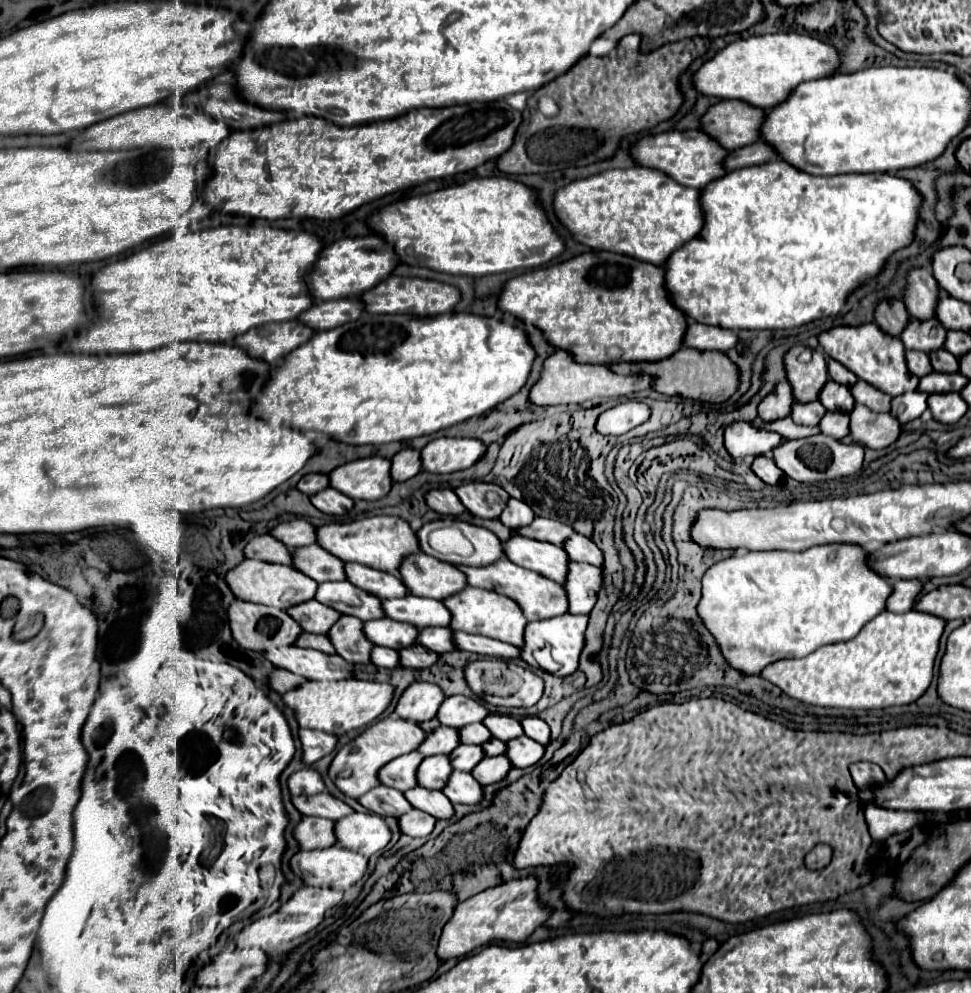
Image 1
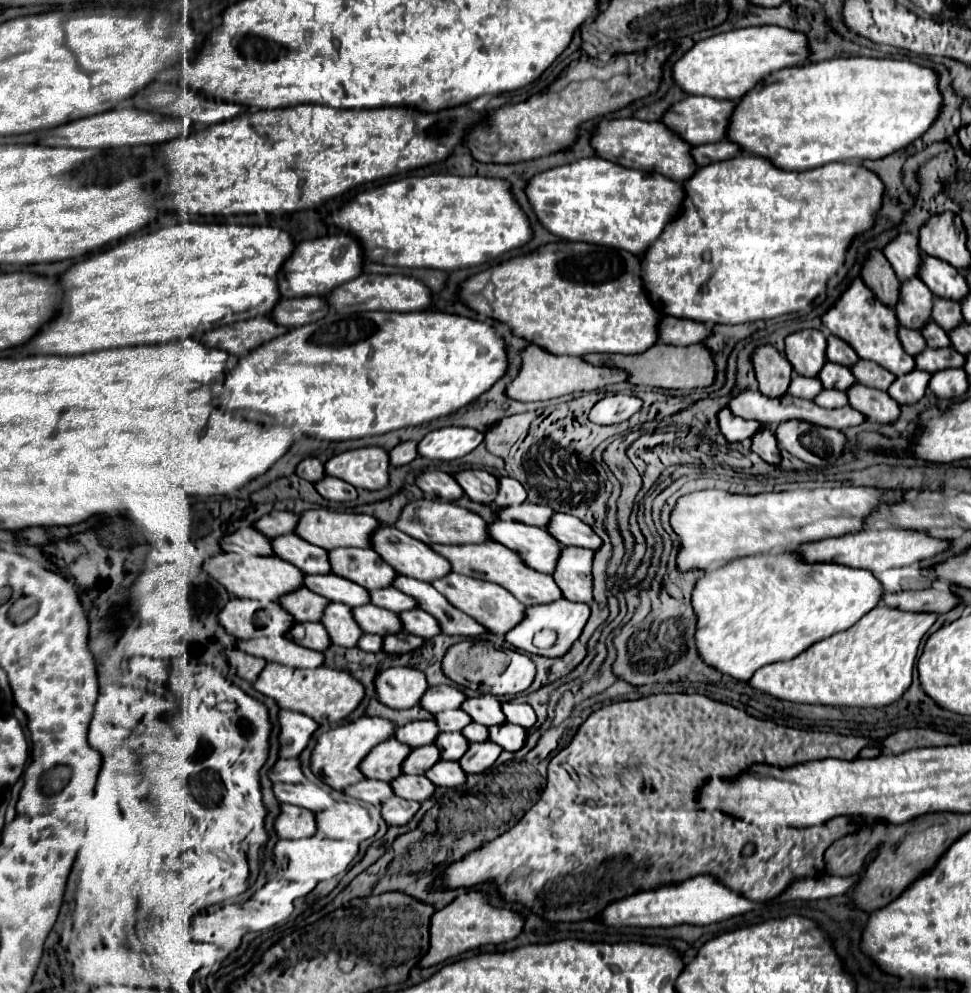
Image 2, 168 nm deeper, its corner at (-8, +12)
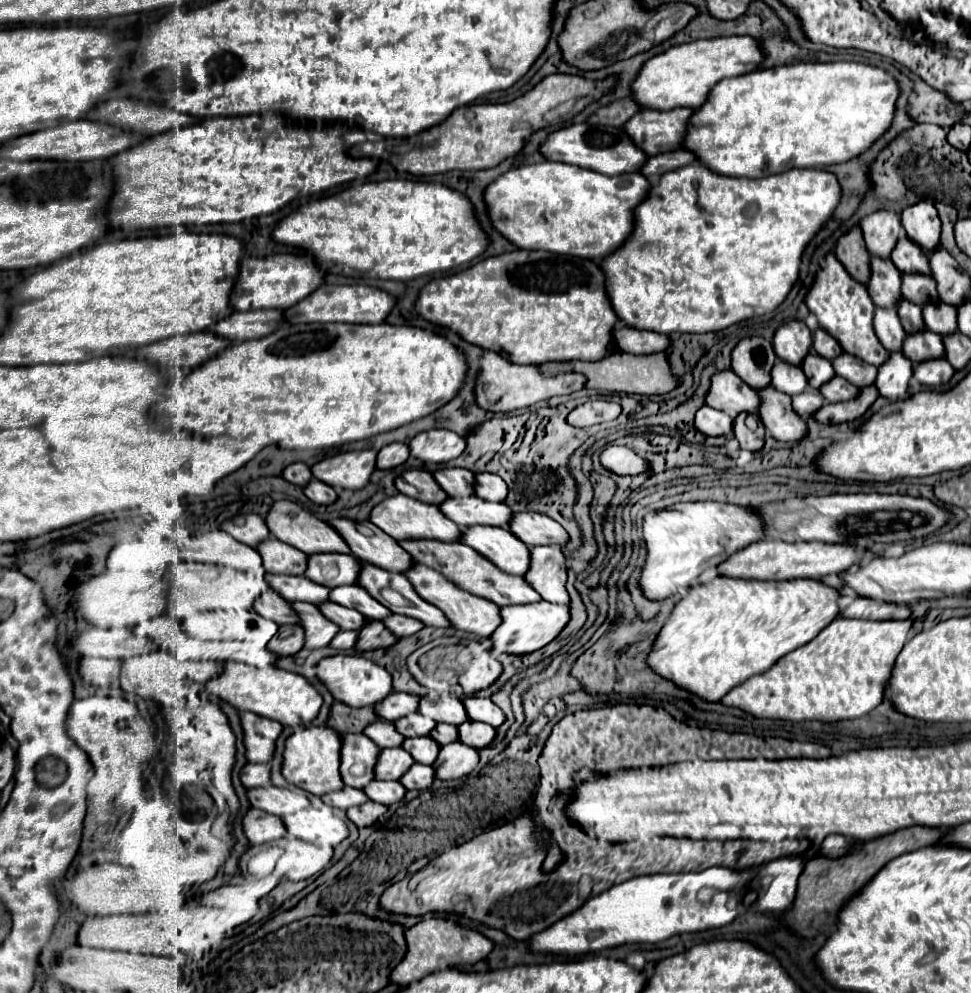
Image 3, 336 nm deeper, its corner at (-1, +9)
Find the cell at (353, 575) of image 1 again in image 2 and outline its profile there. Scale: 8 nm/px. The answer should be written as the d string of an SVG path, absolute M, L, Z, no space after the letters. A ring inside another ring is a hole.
M332 549L332 573L346 577L368 591L392 587L396 571L374 549Z

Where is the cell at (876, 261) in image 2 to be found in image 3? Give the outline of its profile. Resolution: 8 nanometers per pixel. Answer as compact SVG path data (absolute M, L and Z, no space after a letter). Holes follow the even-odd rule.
M853 226L847 234L843 234L839 240L837 240L837 246L835 246L835 254L839 258L839 262L845 266L845 270L861 284L867 284L869 282L869 276L871 276L871 270L869 270L869 252L865 248L865 242L863 242L863 234L859 230L859 226Z

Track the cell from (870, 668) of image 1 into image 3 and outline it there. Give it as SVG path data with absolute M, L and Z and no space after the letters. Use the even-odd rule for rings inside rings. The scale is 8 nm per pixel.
M837 618L827 624L813 642L791 650L767 672L735 686L721 704L739 708L755 718L773 720L839 722L861 718L883 702L885 682L895 656L907 642L909 628L909 620L873 622Z

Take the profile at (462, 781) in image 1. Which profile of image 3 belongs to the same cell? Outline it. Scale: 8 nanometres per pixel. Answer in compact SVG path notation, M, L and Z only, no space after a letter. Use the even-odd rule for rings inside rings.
M413 764L405 774L403 778L399 780L403 784L405 790L425 790L431 786L435 778L435 770L431 766L425 766L425 764Z

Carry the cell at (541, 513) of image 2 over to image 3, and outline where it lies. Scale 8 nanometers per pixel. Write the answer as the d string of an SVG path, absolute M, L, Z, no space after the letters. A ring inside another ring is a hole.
M477 496L471 498L445 498L439 504L443 516L455 522L459 528L469 528L475 524L481 526L499 526L507 528L511 520L511 508L505 504L485 502Z

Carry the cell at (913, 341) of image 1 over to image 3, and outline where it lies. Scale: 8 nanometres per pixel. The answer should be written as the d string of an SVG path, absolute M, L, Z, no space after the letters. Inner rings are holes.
M871 258L869 290L875 306L895 308L901 298L901 272L889 258Z

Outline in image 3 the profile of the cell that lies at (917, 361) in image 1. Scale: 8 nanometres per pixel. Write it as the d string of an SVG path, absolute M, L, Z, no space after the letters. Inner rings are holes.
M879 306L875 308L875 318L873 318L873 326L877 332L879 342L883 342L883 346L889 352L897 352L903 346L903 338L905 338L905 330L897 318L897 312L889 312L889 310L879 310Z

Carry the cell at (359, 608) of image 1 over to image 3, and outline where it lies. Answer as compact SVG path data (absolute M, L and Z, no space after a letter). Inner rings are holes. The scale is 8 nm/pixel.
M265 572L263 580L269 584L271 590L275 590L287 602L301 600L301 602L321 604L321 602L329 600L329 588L309 582L305 576L285 576L285 574L267 574Z

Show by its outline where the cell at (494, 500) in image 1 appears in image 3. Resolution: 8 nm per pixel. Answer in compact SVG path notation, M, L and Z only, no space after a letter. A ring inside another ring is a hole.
M443 468L433 472L433 478L451 498L465 498L473 494L475 474L465 468Z

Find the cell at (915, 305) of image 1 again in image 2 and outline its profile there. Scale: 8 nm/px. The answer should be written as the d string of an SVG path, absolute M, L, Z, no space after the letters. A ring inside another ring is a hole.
M910 233L898 235L884 249L884 255L892 263L892 267L896 271L896 277L900 281L910 281L910 279L918 277L924 253L918 247L918 237L916 235L910 235Z

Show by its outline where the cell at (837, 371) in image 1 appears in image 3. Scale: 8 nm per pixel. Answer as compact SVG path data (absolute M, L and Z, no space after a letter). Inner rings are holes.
M817 328L813 332L813 350L827 360L833 360L835 356L839 356L843 352L839 342L835 342L835 338L831 338L827 332L823 332L823 328Z

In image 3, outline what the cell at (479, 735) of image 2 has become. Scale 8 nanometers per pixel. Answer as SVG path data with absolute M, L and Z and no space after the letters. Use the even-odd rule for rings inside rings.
M437 724L437 726L429 732L429 736L435 738L435 742L441 742L441 744L449 744L449 742L457 740L455 726L451 726L451 724Z

